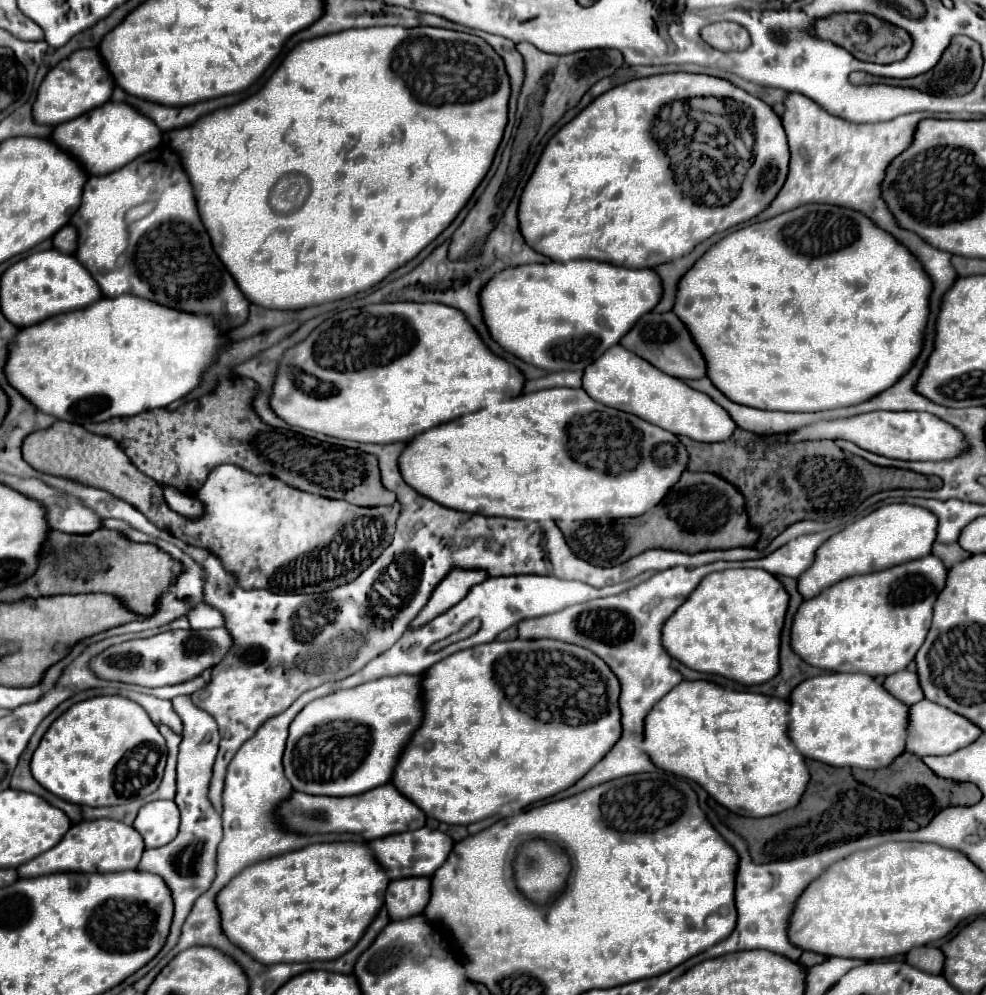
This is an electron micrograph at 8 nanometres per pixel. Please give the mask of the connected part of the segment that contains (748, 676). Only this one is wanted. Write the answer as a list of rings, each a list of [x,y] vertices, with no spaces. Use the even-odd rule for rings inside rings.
[[[738,568],[708,574],[698,590],[662,628],[672,658],[698,672],[720,674],[742,684],[762,684],[780,672],[780,638],[790,594],[784,584],[760,568]]]

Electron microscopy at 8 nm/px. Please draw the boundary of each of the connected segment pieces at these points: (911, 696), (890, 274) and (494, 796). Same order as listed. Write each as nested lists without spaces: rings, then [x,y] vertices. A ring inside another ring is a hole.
[[[902,670],[902,672],[888,676],[884,680],[884,686],[890,694],[894,694],[898,700],[902,700],[908,706],[912,706],[924,698],[924,692],[918,682],[918,674],[908,672],[908,670]]]
[[[806,204],[788,214],[780,214],[778,218],[756,222],[742,230],[732,232],[716,246],[712,246],[680,280],[678,296],[674,304],[674,314],[682,318],[690,326],[690,334],[698,342],[702,354],[706,354],[706,362],[710,362],[708,378],[712,384],[732,402],[760,408],[760,410],[782,410],[782,412],[820,412],[832,408],[854,406],[868,398],[874,398],[882,390],[894,386],[914,364],[918,354],[922,352],[924,334],[926,334],[926,318],[930,314],[930,290],[932,280],[926,276],[926,270],[918,258],[906,250],[892,234],[876,226],[868,216],[858,210],[830,206],[830,204]]]
[[[518,638],[518,640],[508,640],[508,642],[494,640],[494,642],[480,644],[468,650],[460,650],[440,660],[430,670],[426,670],[422,686],[424,686],[424,720],[422,720],[422,726],[416,730],[414,738],[410,740],[410,744],[406,746],[406,750],[402,752],[402,758],[398,760],[392,780],[394,780],[394,786],[398,786],[402,794],[406,794],[406,798],[410,798],[414,804],[418,804],[426,812],[426,816],[432,816],[440,822],[472,824],[472,822],[480,822],[496,814],[512,816],[520,812],[522,808],[538,800],[550,798],[570,788],[572,784],[576,784],[612,750],[612,746],[622,736],[620,708],[618,708],[620,680],[616,678],[616,674],[610,670],[610,666],[602,658],[598,658],[592,650],[576,646],[576,644],[550,640],[550,638],[542,638],[542,640],[520,640]]]

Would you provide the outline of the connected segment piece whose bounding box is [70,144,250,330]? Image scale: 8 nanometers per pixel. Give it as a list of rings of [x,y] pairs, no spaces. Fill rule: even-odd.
[[[162,144],[110,174],[90,176],[82,206],[70,224],[80,232],[76,258],[90,270],[106,298],[130,292],[174,310],[206,312],[224,330],[246,322],[250,302],[214,254],[198,212],[194,186],[170,146]],[[148,200],[158,202],[156,210],[128,226],[124,222],[126,210]]]

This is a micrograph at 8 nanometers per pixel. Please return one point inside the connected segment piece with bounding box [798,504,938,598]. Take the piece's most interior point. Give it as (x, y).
(897, 533)

